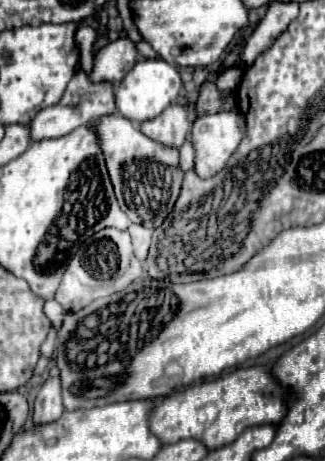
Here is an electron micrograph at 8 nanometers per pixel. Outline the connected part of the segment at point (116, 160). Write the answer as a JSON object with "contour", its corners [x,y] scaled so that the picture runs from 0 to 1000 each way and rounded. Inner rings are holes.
{"contour":[[[335,247],[292,260],[292,278],[372,456],[415,486],[489,495],[532,456],[557,416],[563,369],[551,364],[551,325],[495,317],[489,308],[452,299],[415,265],[372,247]]]}

